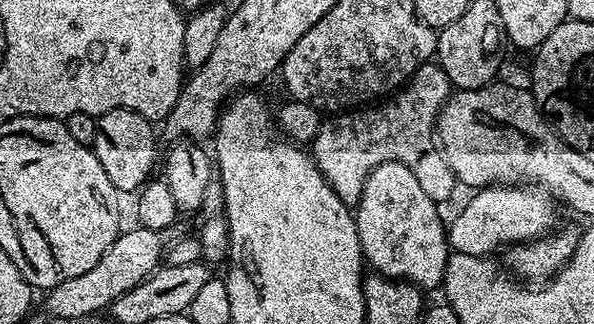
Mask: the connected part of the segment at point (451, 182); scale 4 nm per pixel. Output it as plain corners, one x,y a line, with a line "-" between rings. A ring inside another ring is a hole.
426,62
387,101
333,114
329,118
332,120
321,126
310,144
312,159
322,177
326,177
334,193
338,193
349,209
359,203
368,174
383,163
406,165
406,169
418,177
418,185
422,185
426,197
437,205
444,205
458,188
458,180
448,167
434,132
438,127
440,110
449,98
450,84
439,62

